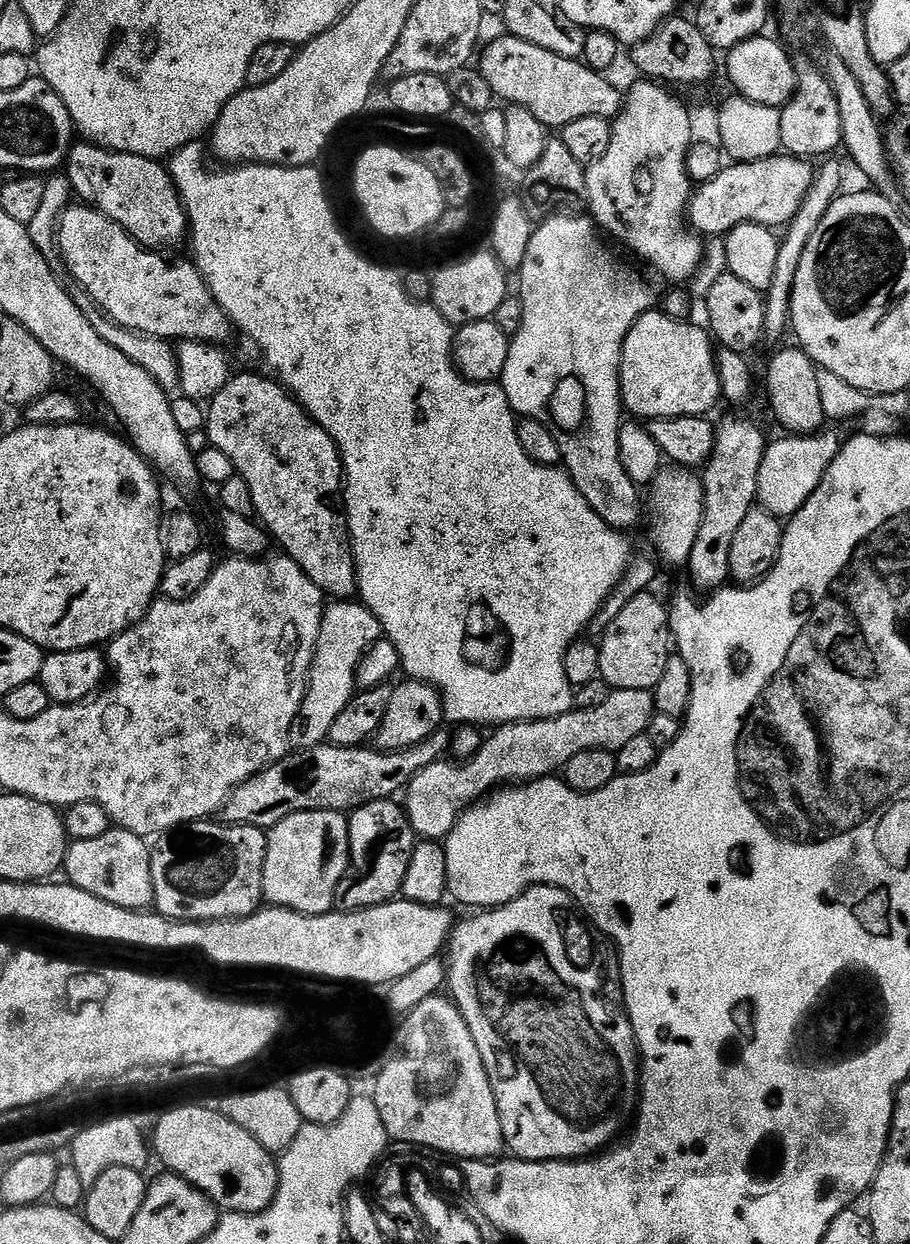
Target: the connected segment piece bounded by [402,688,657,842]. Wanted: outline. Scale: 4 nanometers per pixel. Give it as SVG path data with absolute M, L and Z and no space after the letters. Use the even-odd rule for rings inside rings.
M618 688L609 691L606 702L602 702L598 710L573 710L558 718L497 727L493 731L496 733L465 762L464 768L460 764L437 762L408 783L405 800L402 800L408 824L421 841L443 841L469 807L485 799L493 790L551 777L564 769L574 754L586 750L616 753L630 742L630 738L645 735L650 718L656 713L651 691Z

